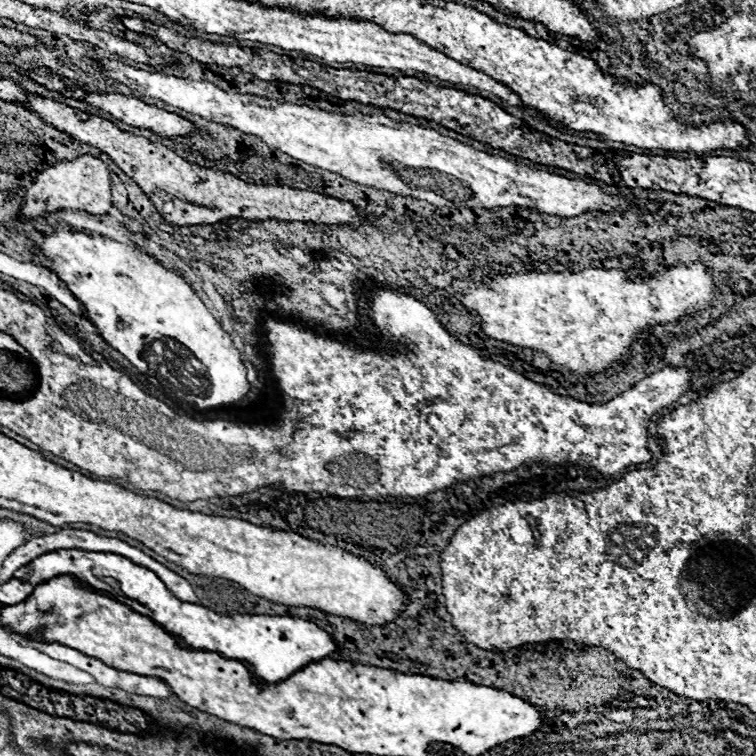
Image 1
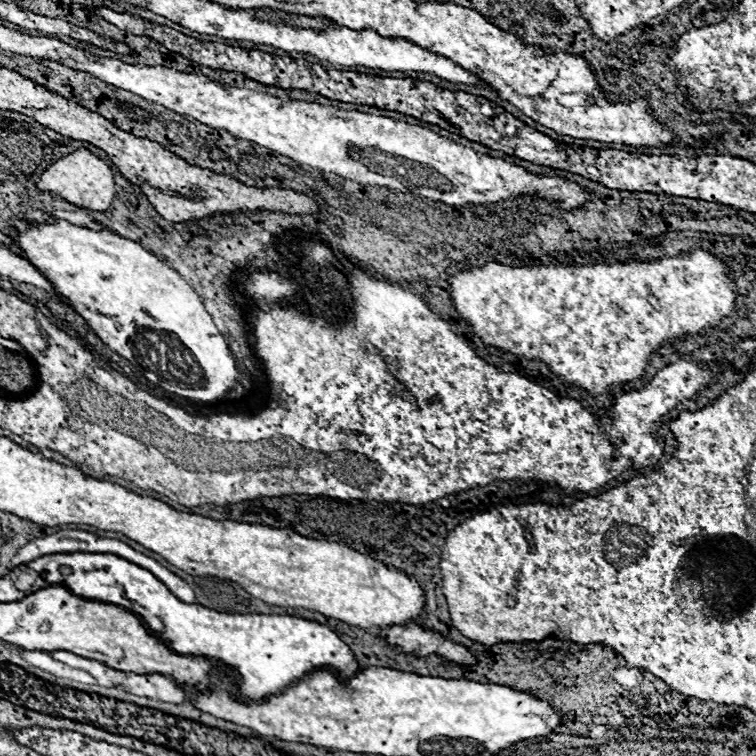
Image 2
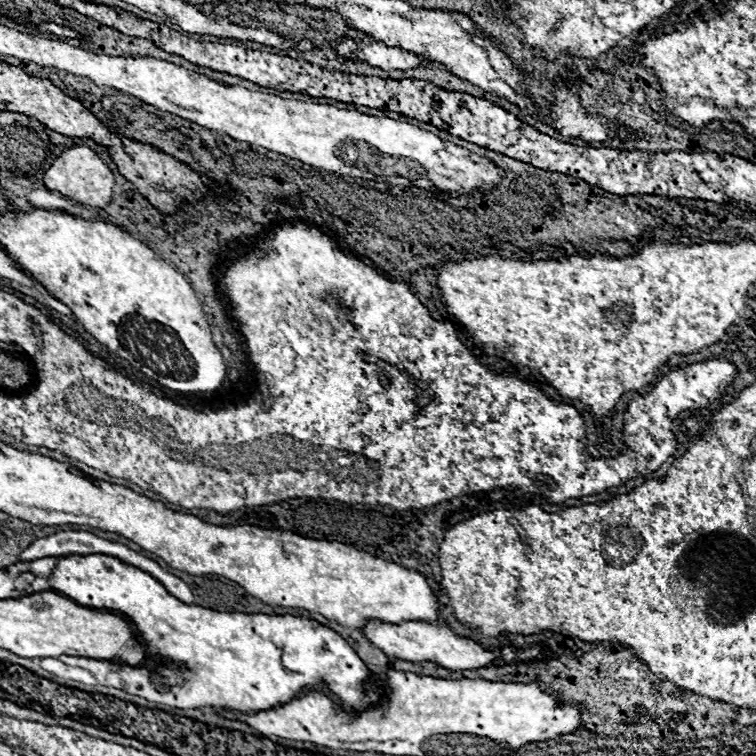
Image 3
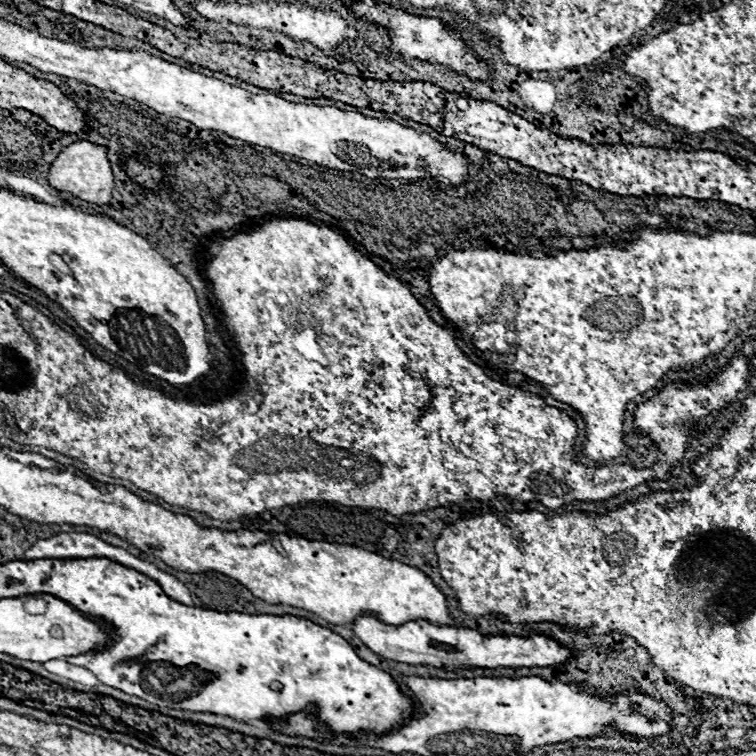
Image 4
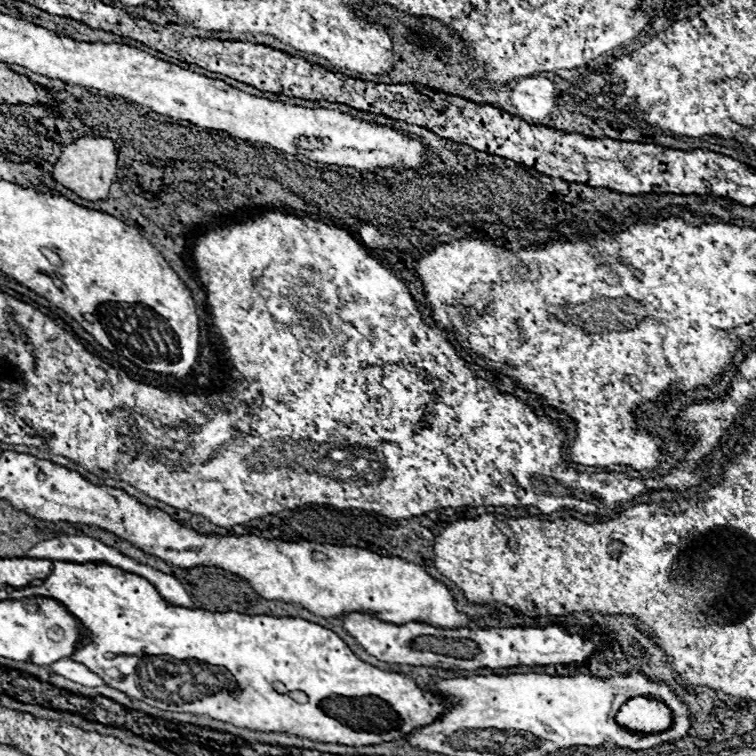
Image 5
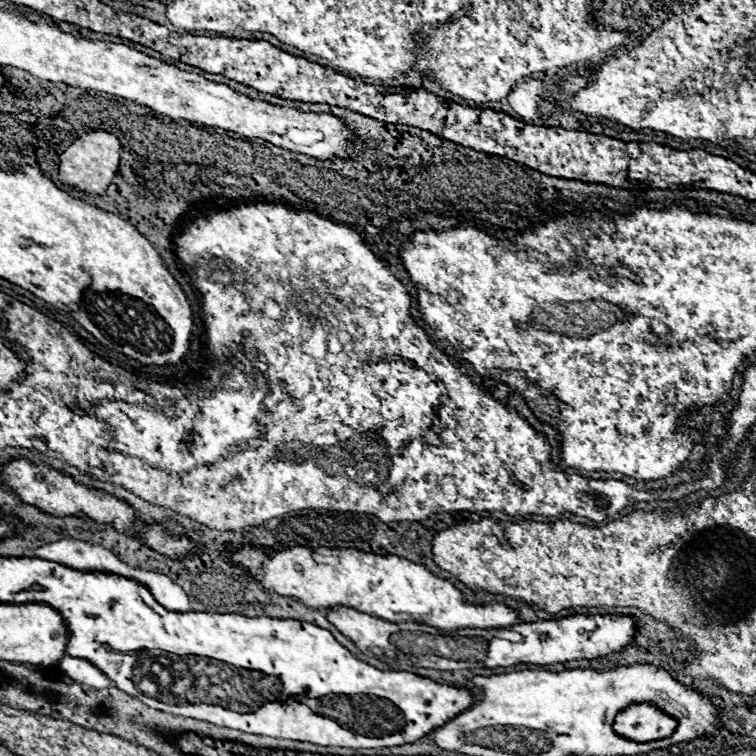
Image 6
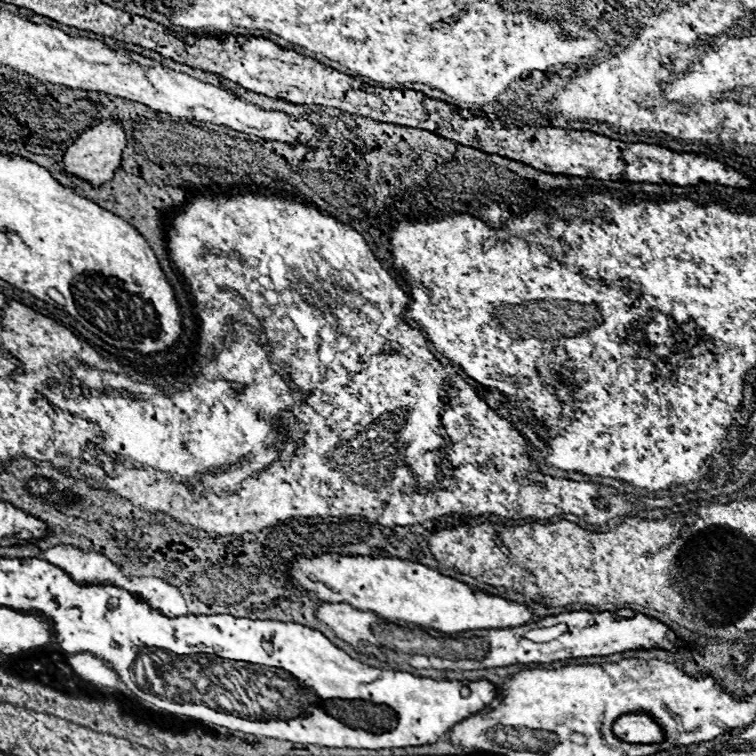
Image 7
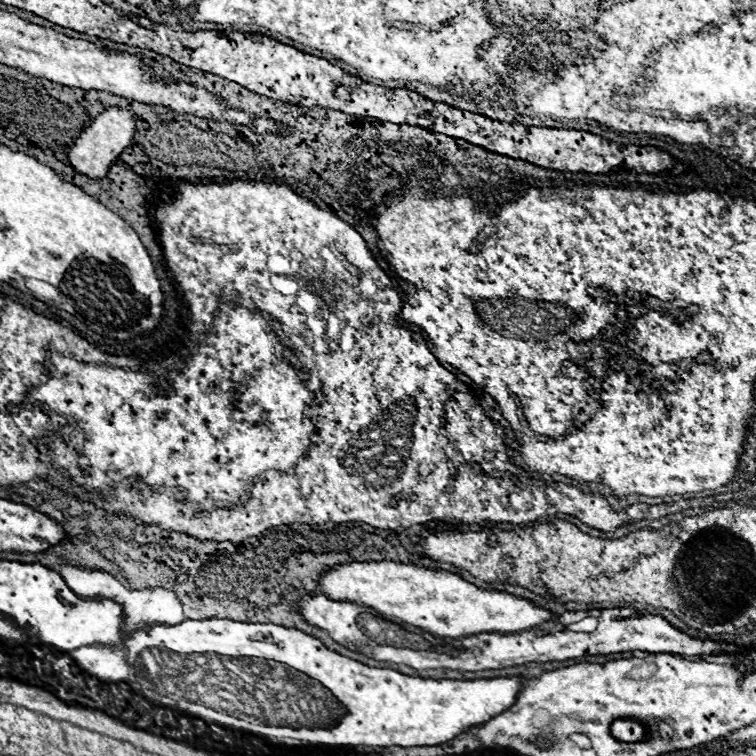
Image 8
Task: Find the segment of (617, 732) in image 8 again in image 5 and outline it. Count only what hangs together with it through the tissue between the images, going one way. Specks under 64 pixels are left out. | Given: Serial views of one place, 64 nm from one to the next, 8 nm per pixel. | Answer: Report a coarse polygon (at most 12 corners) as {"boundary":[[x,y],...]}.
{"boundary":[[628,700],[616,722],[636,734],[658,734],[674,720],[656,700]]}

